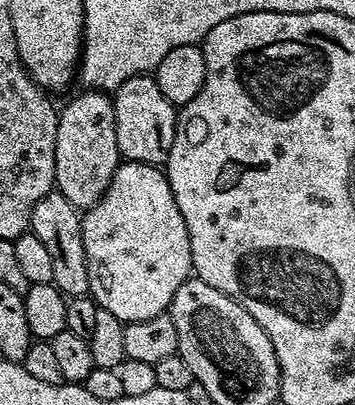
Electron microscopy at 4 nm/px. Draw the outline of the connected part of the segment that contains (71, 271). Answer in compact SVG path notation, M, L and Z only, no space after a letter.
M52 189L33 205L33 217L29 228L34 235L41 237L49 258L53 260L53 283L64 295L74 297L86 295L91 290L87 254L83 240L83 220L80 208L69 205L60 191Z

